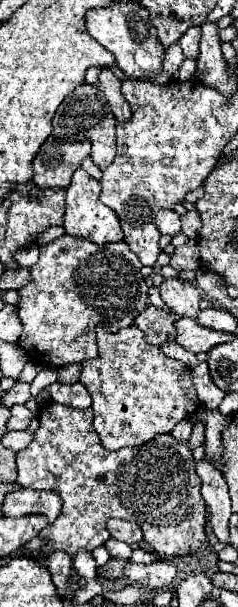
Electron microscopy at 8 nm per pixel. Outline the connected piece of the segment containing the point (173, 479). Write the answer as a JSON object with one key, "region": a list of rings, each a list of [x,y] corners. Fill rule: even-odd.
{"region":[[[44,402],[38,408],[38,422],[40,426],[34,432],[32,442],[16,454],[16,464],[18,482],[22,486],[34,490],[52,490],[62,500],[58,520],[40,532],[42,538],[50,538],[50,542],[42,548],[42,556],[48,556],[52,550],[64,550],[70,556],[74,556],[80,548],[92,552],[108,540],[108,518],[126,518],[138,522],[144,532],[144,540],[150,542],[158,554],[170,558],[188,556],[206,542],[206,504],[200,494],[202,480],[198,480],[188,442],[180,442],[172,434],[162,434],[146,444],[140,444],[138,448],[108,452],[100,444],[100,438],[92,426],[92,408],[78,410],[58,402]]]}

